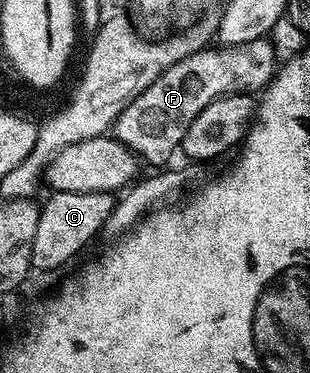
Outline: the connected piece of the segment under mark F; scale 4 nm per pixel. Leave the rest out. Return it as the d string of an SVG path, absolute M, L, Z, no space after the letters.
M268 37L248 44L204 47L182 57L182 61L174 61L174 65L154 81L154 85L134 97L134 101L130 101L116 119L114 137L147 166L149 163L152 169L163 168L171 164L168 162L172 154L180 151L180 143L186 137L186 129L190 129L190 121L194 121L210 101L223 95L263 92L277 70L276 50Z

